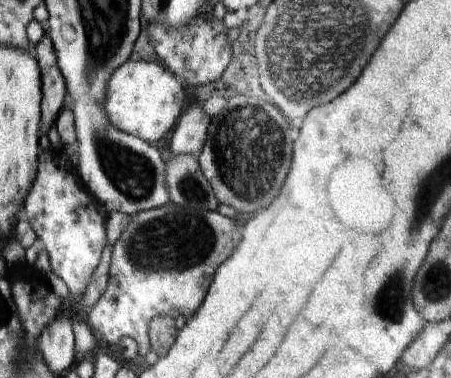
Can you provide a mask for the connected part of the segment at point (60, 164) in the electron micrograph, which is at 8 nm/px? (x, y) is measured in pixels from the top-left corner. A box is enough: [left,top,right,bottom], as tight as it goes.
[24,143,108,355]

